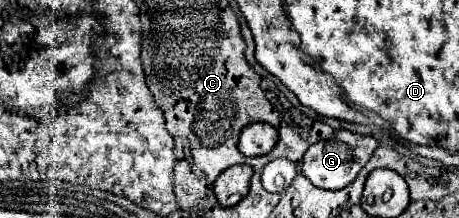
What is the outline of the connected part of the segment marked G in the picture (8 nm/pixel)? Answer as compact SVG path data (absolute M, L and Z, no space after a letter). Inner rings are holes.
M339 129L335 131L335 135L327 141L319 141L313 147L307 149L305 157L303 157L303 165L301 165L301 173L315 185L321 189L343 189L347 187L357 173L363 169L363 165L369 161L371 153L375 151L379 143L373 137L365 137L365 135L355 135L351 131Z

